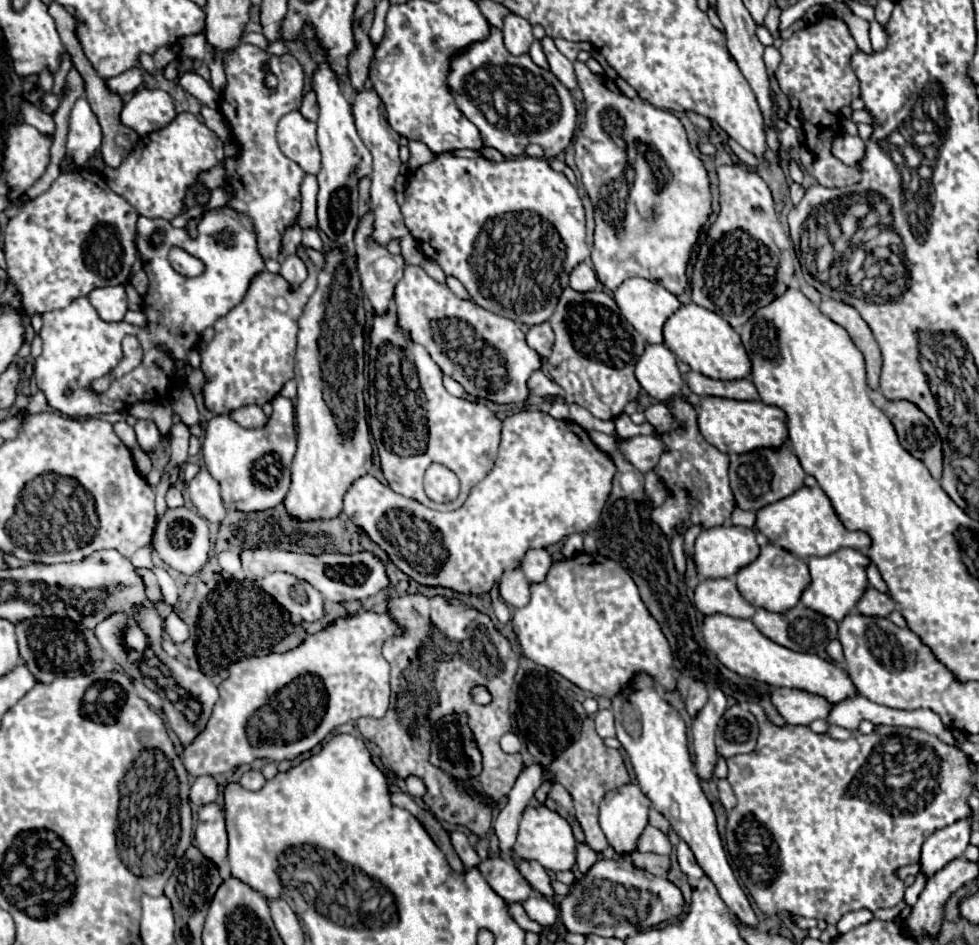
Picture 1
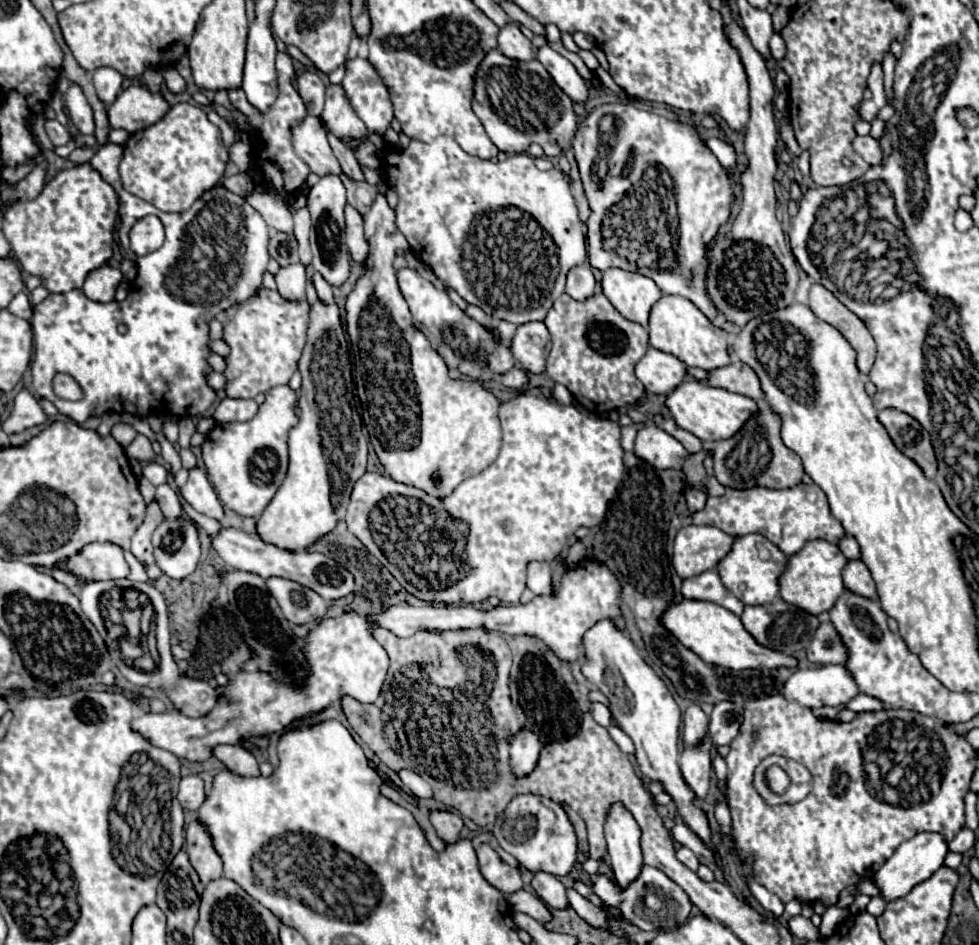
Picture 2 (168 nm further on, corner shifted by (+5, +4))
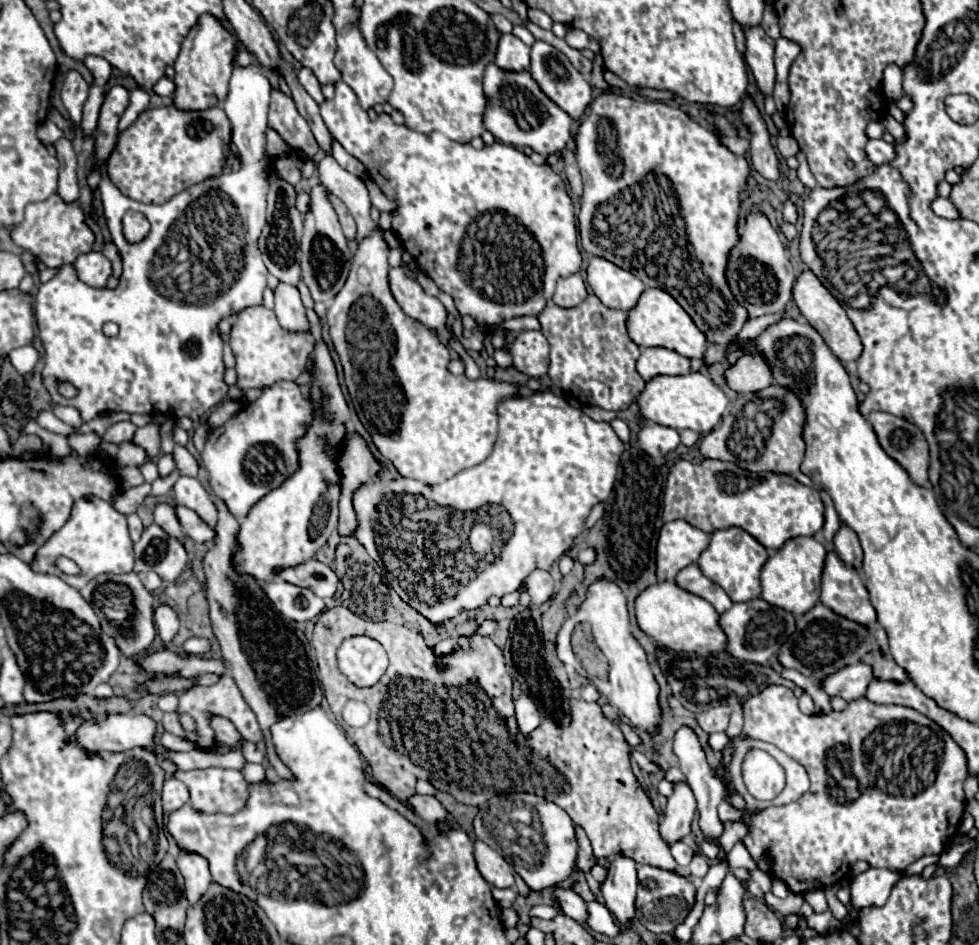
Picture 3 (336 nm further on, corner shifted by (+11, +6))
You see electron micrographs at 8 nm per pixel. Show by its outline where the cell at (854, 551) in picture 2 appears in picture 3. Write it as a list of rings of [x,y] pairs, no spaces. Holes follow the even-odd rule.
[[[822,492],[822,500],[824,500],[824,506],[826,506],[826,512],[824,512],[826,522],[824,522],[824,528],[822,528],[822,540],[826,544],[830,544],[834,540],[834,536],[836,536],[836,532],[840,530],[840,518],[838,518],[830,498],[826,496],[826,492]]]

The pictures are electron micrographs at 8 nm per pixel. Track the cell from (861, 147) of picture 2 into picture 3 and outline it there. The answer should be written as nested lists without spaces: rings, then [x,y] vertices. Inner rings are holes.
[[[868,140],[868,144],[866,144],[866,156],[870,158],[870,162],[874,166],[892,162],[894,156],[896,156],[894,154],[894,144],[888,144],[884,140]]]

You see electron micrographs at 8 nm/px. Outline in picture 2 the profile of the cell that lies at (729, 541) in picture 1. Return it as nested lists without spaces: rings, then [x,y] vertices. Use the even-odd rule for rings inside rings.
[[[684,526],[674,540],[672,566],[680,578],[692,578],[716,564],[730,552],[734,538],[714,526]]]

